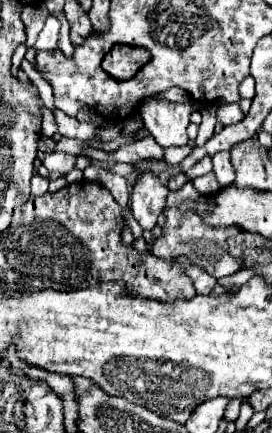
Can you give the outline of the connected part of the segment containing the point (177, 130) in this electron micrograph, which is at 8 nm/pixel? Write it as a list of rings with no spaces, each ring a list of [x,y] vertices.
[[[156,96],[142,102],[140,116],[144,120],[150,136],[162,146],[186,146],[188,136],[186,128],[190,124],[190,114],[199,110],[201,101],[191,99],[190,102],[174,103],[158,100]]]

